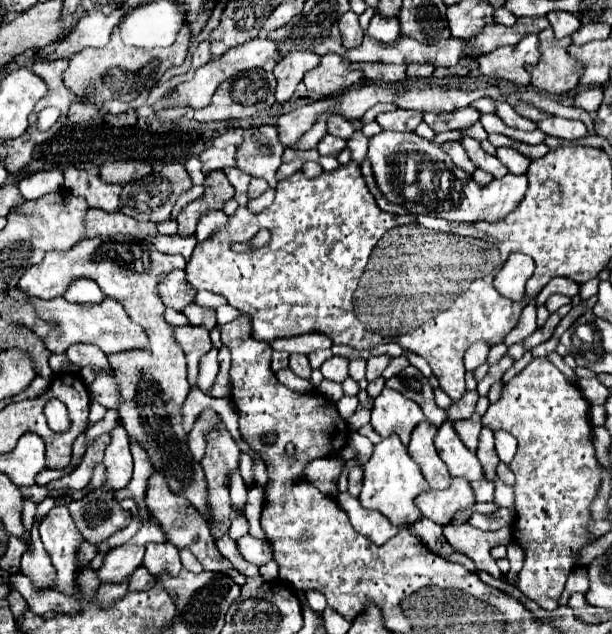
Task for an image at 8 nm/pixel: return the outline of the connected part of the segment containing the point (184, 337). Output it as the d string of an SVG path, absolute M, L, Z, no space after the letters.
M173 326L173 336L175 342L181 346L187 358L187 380L189 386L197 386L197 376L199 376L199 360L211 350L209 344L209 330L201 326Z

